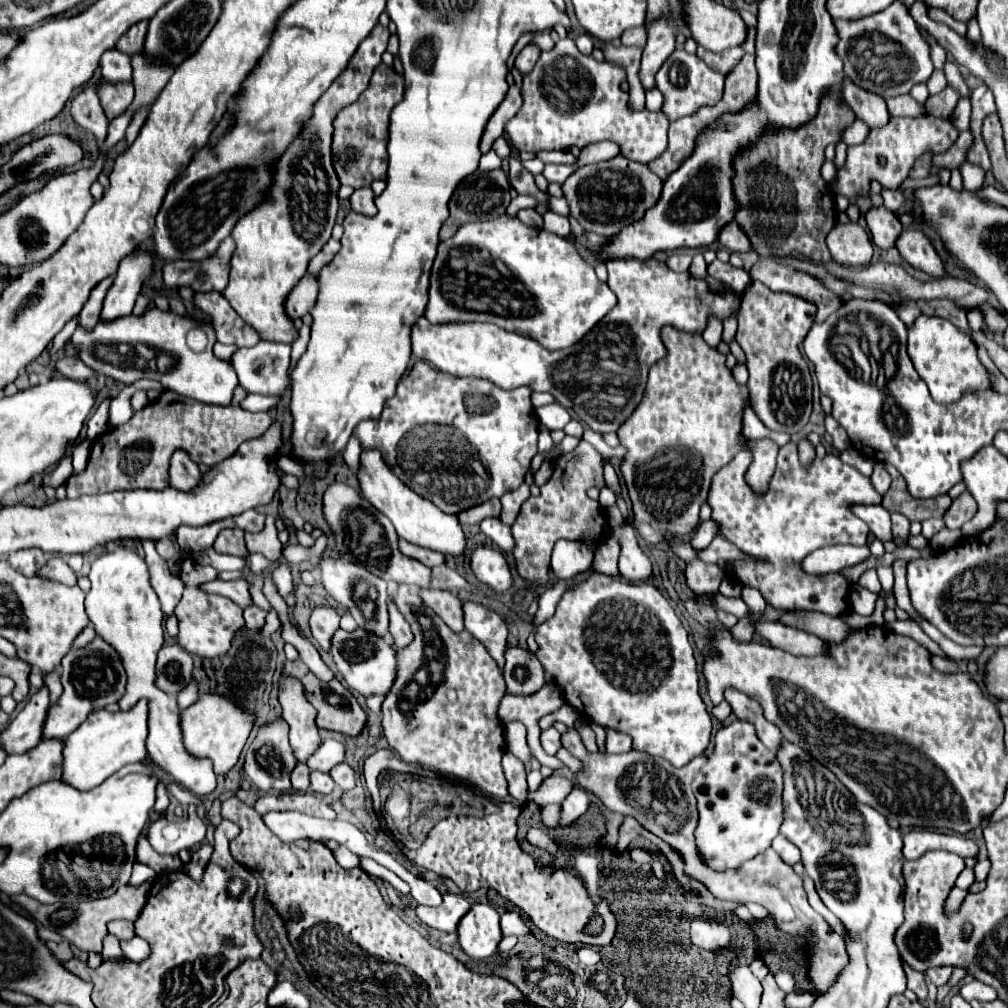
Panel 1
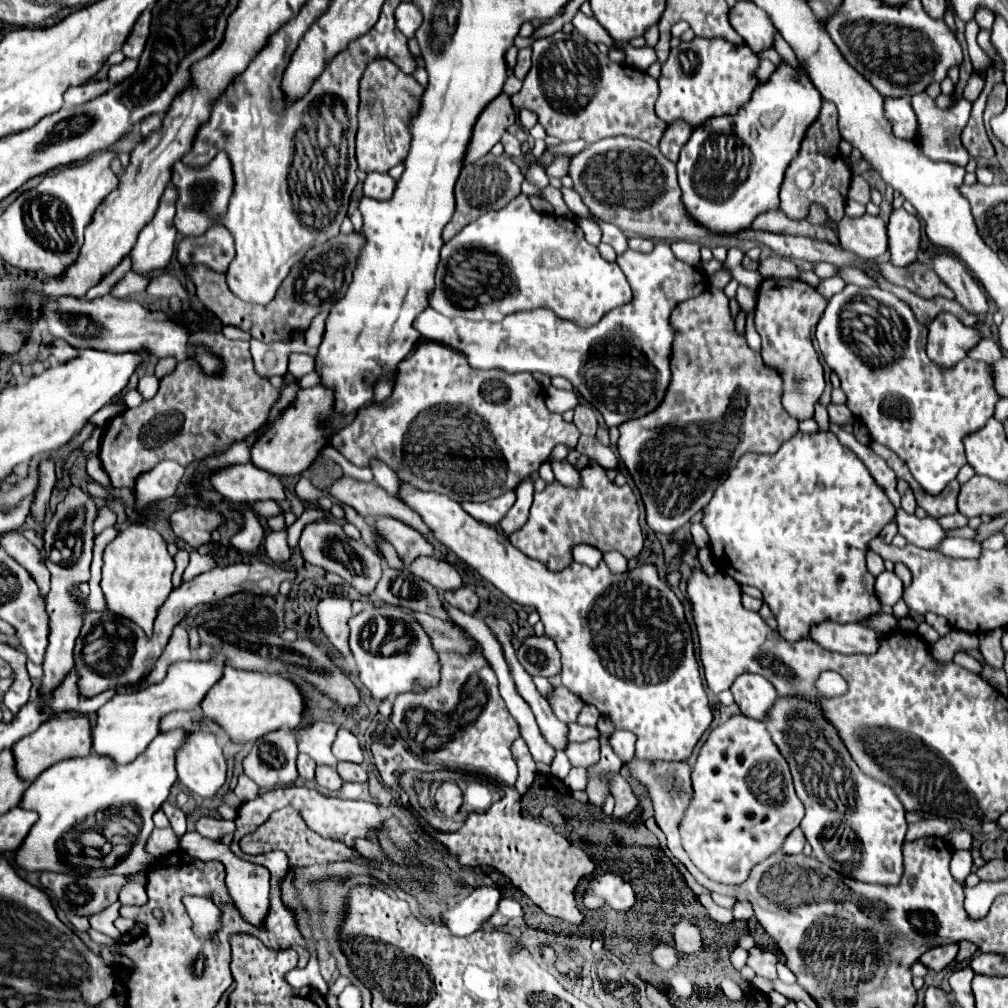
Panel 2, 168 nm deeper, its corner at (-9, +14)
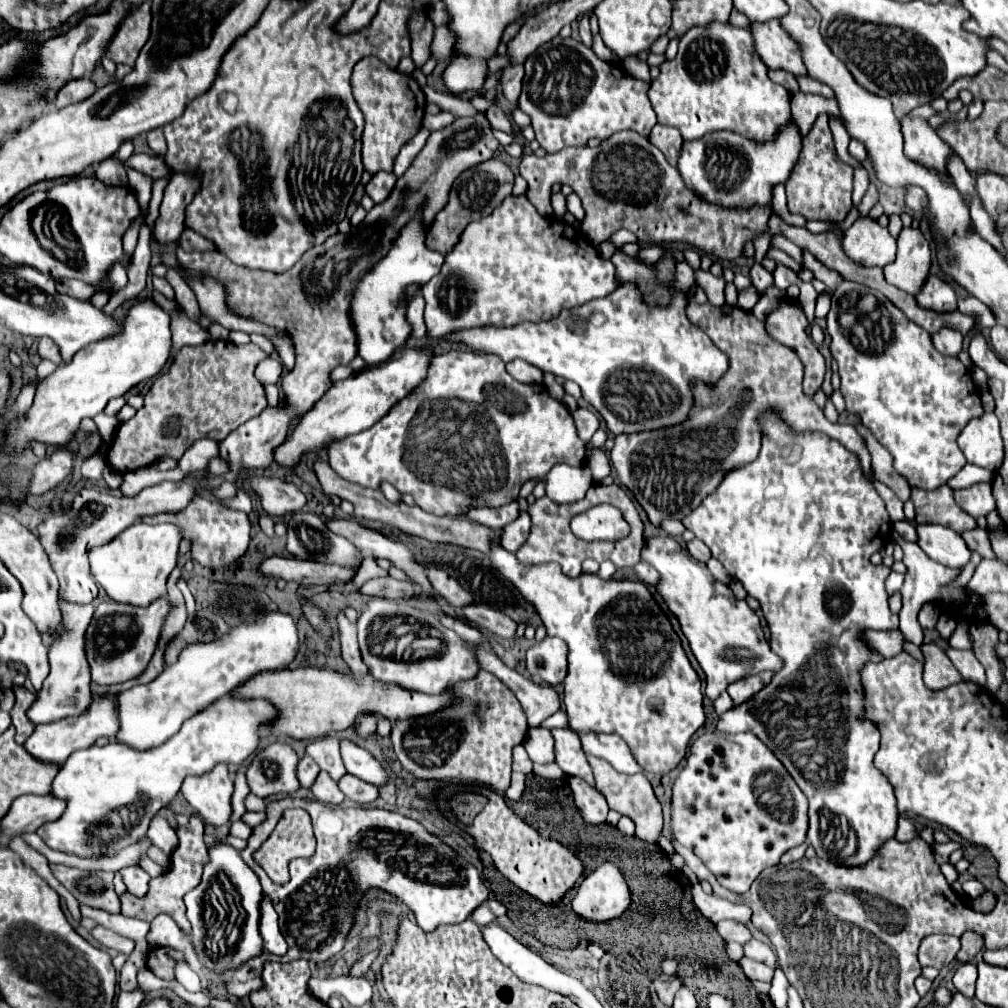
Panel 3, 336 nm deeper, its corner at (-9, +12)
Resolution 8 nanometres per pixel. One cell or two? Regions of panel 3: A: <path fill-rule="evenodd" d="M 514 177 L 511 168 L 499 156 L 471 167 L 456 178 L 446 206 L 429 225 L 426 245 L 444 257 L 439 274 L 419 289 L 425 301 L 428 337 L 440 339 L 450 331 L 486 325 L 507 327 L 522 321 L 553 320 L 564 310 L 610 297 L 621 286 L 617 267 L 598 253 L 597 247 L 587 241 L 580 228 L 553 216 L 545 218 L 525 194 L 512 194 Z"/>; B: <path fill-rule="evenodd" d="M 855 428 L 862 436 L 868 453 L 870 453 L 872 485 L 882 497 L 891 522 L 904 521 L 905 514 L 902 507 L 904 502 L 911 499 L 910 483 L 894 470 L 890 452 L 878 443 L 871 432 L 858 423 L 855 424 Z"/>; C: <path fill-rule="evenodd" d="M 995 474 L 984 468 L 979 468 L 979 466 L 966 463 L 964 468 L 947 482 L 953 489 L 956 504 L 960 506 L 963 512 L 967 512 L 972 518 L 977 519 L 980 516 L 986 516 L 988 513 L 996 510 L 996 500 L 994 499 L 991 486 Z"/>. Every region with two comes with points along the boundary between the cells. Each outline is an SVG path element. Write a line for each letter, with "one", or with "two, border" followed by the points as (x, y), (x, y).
A: two, border (512, 194), (508, 195), (488, 215), (483, 215), (470, 221), (444, 256)
B: two, border (872, 474), (884, 482), (903, 502)
C: two, border (990, 483), (972, 483), (953, 490)

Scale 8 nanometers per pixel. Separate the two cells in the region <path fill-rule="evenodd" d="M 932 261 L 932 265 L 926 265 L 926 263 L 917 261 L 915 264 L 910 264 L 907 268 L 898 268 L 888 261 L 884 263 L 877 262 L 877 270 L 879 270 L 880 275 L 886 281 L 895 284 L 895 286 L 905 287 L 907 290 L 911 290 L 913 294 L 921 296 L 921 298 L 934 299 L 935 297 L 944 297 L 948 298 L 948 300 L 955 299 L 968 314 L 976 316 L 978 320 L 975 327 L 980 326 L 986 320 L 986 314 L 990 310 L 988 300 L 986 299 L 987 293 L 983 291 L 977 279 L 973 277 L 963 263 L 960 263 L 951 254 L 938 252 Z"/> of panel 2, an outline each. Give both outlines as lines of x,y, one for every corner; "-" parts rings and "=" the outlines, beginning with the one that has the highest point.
938,252
932,261
938,279
954,292
955,301
968,314
976,316
978,320
975,327
980,326
990,310
987,293
983,291
977,279
951,254
=
887,261
884,263
877,262
877,270
886,281
895,284
895,286
905,287
921,298
944,297
948,300
955,299
954,292
946,284
943,284
942,280
938,279
932,265
917,261
907,268
898,268

